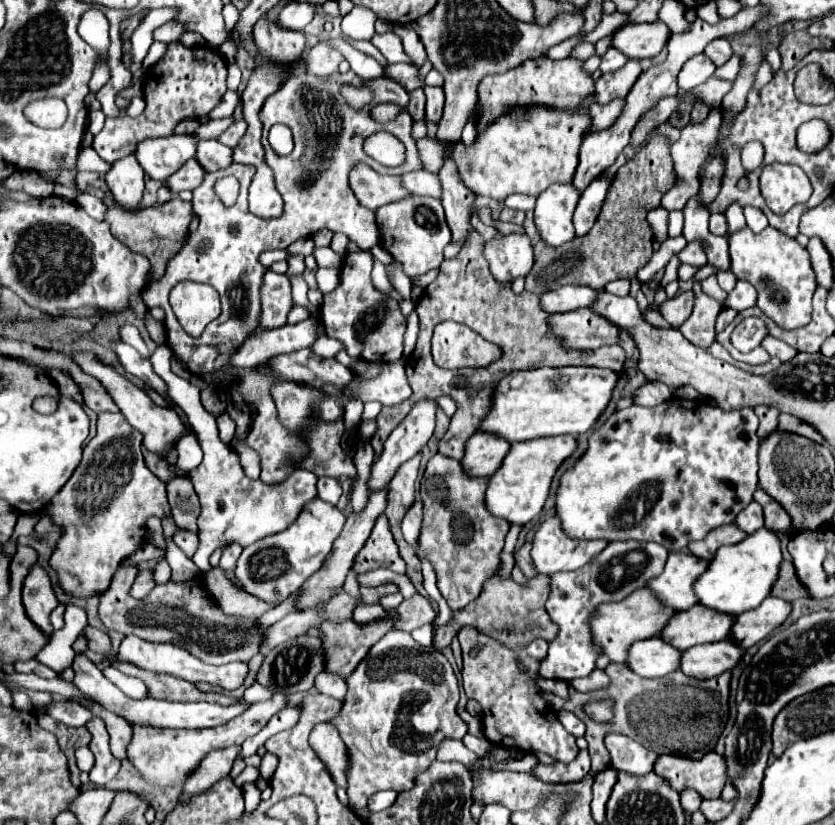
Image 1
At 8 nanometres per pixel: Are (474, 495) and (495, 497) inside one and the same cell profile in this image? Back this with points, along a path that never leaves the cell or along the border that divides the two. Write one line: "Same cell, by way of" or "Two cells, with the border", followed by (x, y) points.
Two cells, with the border (490, 477), (485, 493), (487, 509), (495, 517), (502, 517), (511, 525)

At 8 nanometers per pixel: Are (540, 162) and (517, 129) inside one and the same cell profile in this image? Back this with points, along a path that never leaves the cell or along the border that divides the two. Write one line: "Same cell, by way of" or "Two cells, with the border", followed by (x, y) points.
Same cell, by way of (531, 143)

